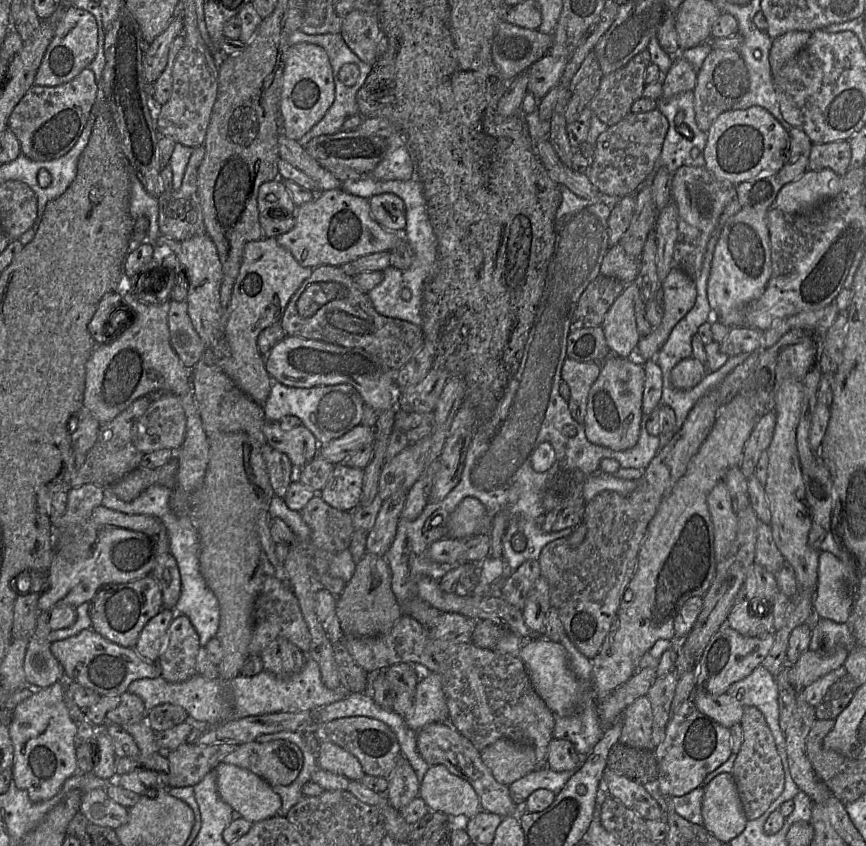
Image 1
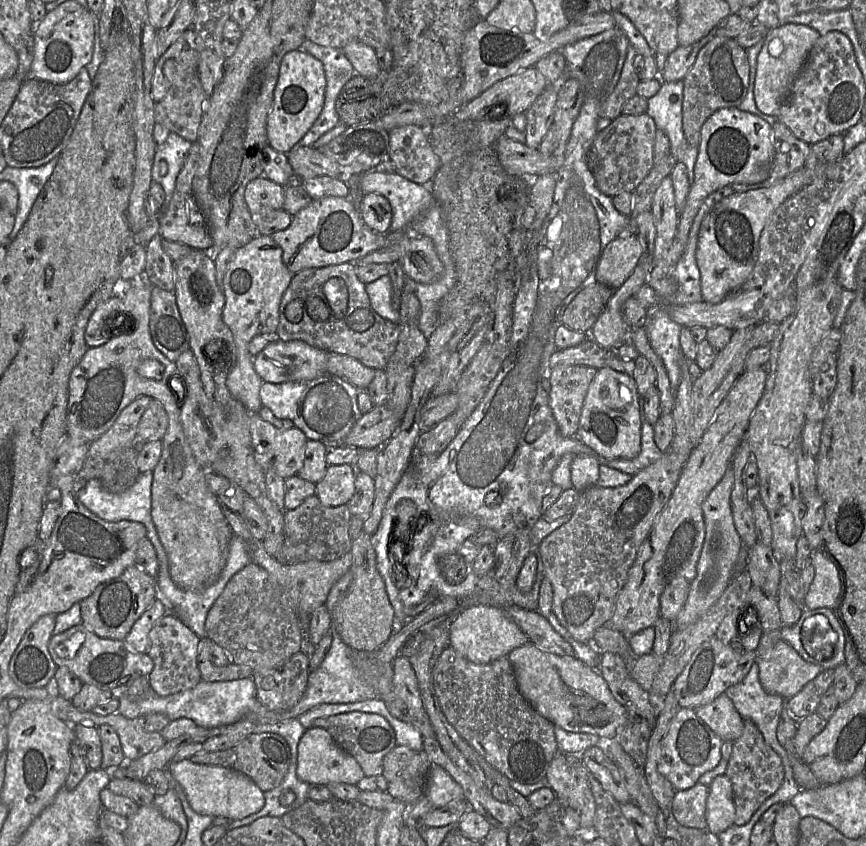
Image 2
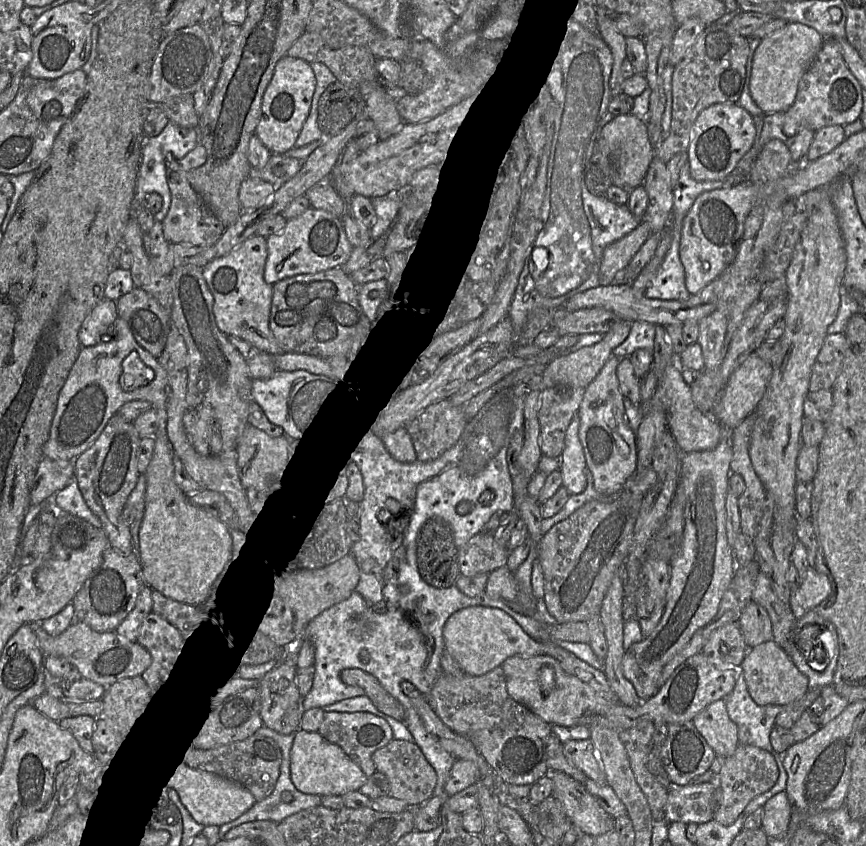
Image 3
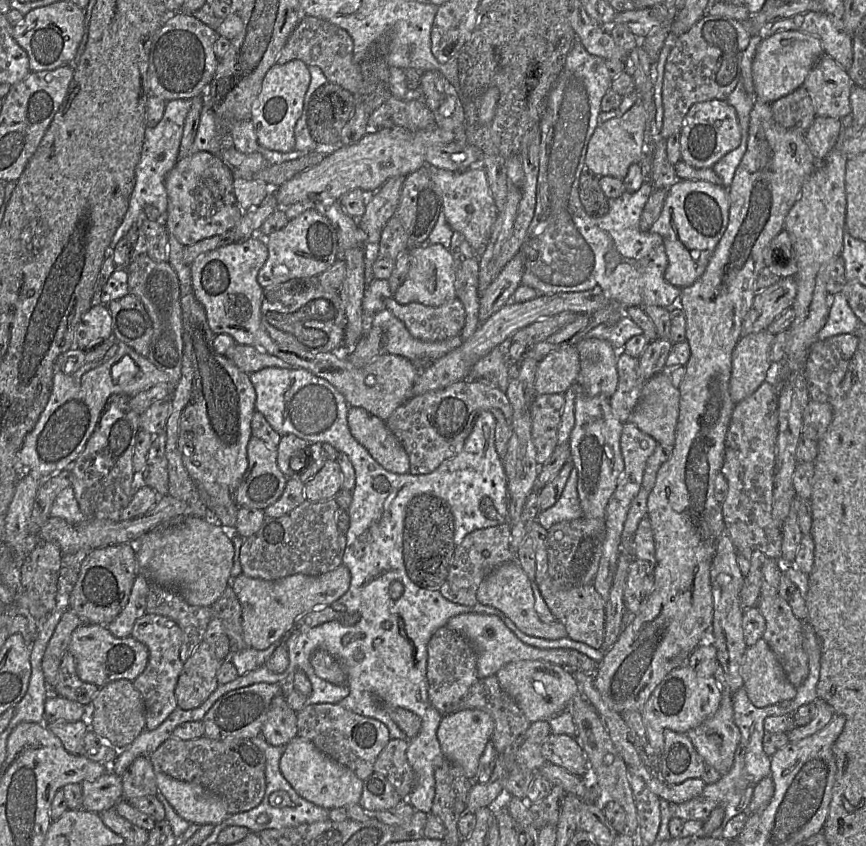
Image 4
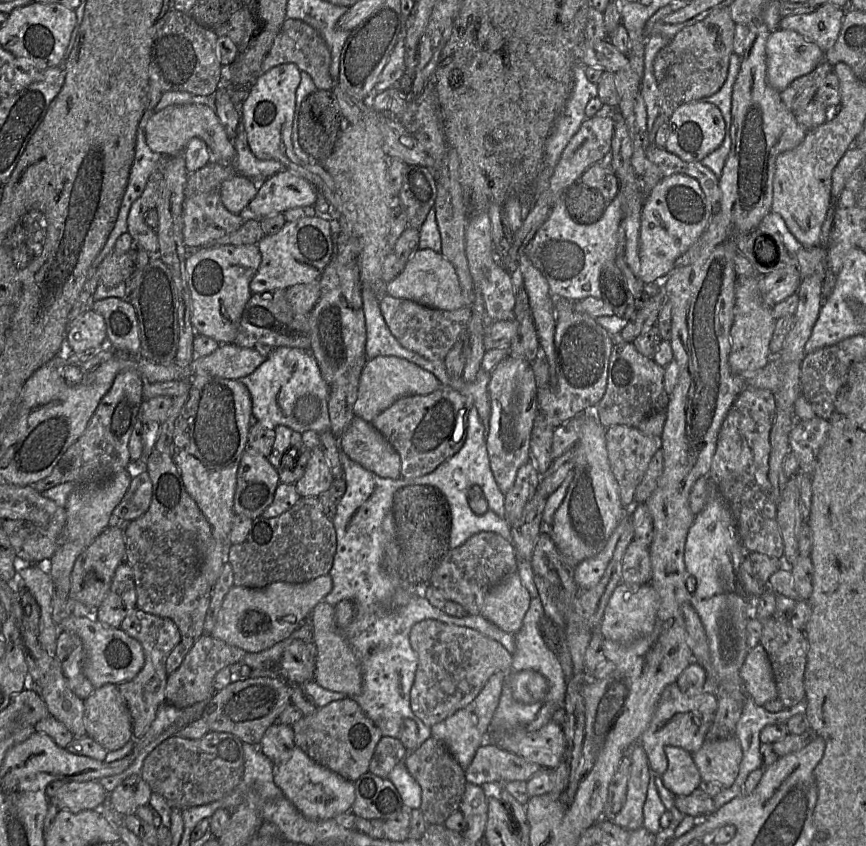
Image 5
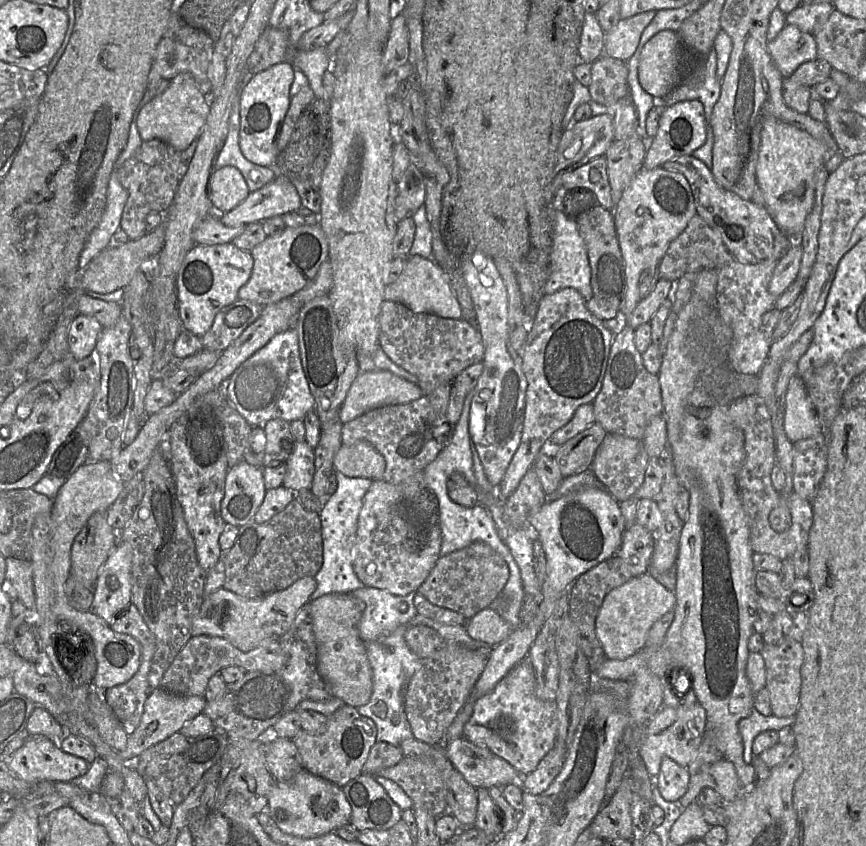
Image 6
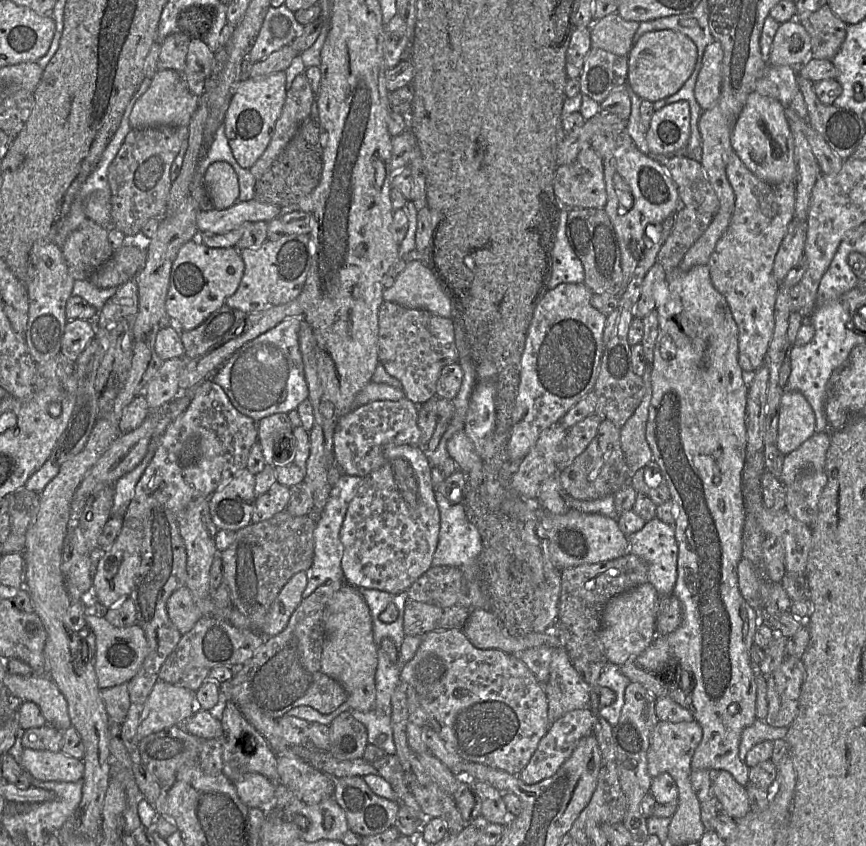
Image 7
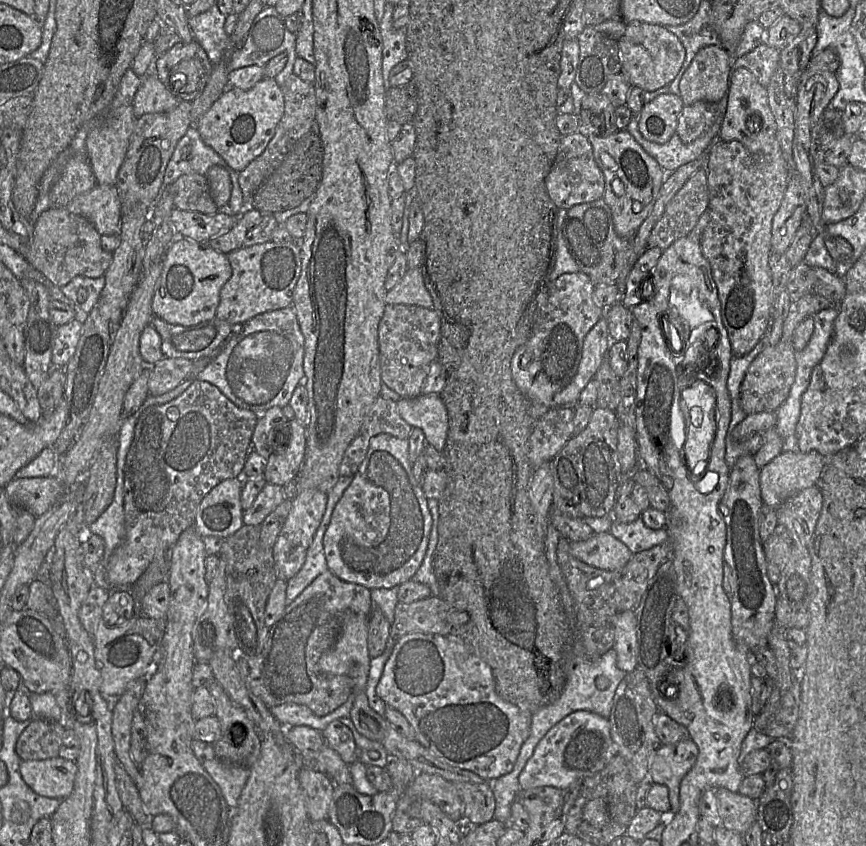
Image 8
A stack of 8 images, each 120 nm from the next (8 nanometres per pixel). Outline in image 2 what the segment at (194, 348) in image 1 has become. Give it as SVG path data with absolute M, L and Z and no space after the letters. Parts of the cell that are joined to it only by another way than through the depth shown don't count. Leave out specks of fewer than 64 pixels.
M152 288L149 328L155 347L172 362L190 349L190 338L174 292Z

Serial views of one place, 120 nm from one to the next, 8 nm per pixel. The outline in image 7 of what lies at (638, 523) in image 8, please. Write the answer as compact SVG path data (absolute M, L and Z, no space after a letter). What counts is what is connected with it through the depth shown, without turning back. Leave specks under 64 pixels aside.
M658 518L629 536L629 552L642 558L648 566L648 581L660 596L671 596L677 579L678 543L673 524Z

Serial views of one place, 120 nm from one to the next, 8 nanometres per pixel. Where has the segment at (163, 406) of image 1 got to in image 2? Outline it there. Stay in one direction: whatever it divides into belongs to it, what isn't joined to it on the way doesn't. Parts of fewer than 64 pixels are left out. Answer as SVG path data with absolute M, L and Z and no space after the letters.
M153 399L143 413L137 426L137 445L162 440L168 428L168 416L163 404Z

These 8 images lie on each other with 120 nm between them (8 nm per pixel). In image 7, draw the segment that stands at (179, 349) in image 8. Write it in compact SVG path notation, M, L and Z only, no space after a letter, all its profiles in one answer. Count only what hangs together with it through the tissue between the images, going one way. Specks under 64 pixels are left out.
M223 305L193 330L180 329L185 360L196 358L240 335L248 314Z

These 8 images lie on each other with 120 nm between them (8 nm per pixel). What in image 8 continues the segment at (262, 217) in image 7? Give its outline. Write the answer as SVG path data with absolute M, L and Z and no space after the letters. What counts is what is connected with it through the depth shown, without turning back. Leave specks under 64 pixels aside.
M175 208L171 213L171 220L177 235L198 242L208 242L210 239L228 232L238 219L239 216L222 211L206 215Z

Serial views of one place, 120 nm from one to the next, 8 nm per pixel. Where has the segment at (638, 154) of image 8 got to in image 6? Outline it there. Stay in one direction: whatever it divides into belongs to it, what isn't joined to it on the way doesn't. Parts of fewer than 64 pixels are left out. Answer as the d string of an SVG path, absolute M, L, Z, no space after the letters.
M643 167L611 211L627 282L625 299L617 317L626 324L627 317L640 301L638 284L641 274L655 272L670 243L685 230L697 210L692 189L683 174L662 167L651 170Z

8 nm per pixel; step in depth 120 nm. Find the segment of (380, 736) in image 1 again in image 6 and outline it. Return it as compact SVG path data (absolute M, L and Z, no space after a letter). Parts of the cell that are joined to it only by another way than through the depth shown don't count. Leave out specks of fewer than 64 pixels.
M344 704L327 717L322 733L313 735L301 730L292 741L303 769L343 787L362 774L370 749L376 743L376 733L376 726L370 718L360 715L357 708Z

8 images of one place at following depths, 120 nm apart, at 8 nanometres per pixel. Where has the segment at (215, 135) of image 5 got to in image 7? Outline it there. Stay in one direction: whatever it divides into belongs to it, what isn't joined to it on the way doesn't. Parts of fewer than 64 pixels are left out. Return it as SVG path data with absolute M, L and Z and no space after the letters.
M158 70L151 78L149 88L134 104L130 124L134 129L154 126L188 126L198 108L199 97L188 89L183 76L175 70Z

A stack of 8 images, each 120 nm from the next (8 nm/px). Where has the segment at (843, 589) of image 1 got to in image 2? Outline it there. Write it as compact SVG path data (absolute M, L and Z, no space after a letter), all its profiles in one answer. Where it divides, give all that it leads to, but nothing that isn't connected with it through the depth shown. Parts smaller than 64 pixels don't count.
M821 547L812 553L811 558L815 576L803 599L803 607L808 610L835 610L842 593L839 570Z

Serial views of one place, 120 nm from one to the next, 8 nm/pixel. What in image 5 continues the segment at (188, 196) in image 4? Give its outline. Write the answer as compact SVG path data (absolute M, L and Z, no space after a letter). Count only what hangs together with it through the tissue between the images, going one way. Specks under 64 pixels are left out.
M218 190L185 198L183 210L183 237L188 249L199 249L237 231L246 220L244 214L233 214L224 206Z

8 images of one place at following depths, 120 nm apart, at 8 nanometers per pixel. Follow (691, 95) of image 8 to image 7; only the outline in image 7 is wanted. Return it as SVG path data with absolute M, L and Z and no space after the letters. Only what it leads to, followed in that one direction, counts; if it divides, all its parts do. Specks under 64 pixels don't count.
M714 40L704 50L702 66L694 87L695 99L702 110L713 107L718 101L721 89L722 60L722 45Z

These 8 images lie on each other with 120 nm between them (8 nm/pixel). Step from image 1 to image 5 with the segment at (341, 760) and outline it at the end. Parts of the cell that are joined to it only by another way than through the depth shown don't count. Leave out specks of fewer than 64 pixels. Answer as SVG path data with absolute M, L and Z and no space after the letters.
M297 746L277 763L274 783L305 817L314 820L334 819L338 814L351 811L355 801L354 782L315 763Z

